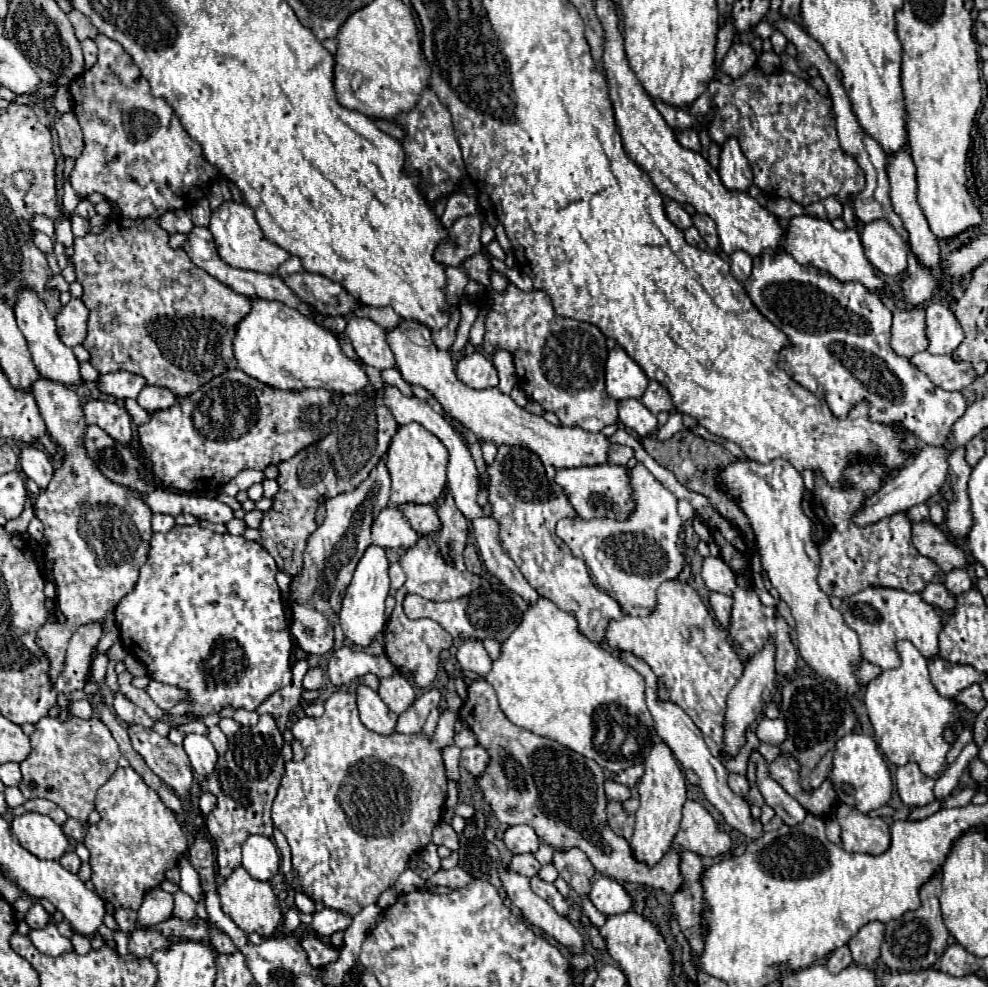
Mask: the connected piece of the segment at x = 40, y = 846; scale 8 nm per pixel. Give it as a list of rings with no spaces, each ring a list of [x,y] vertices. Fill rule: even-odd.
[[[37,812],[13,818],[11,830],[19,844],[41,860],[59,860],[69,848],[69,840],[61,826],[57,826],[49,816]]]

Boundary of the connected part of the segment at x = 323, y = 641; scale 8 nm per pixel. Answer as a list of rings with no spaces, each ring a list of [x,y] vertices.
[[[387,456],[377,462],[371,474],[353,492],[339,494],[325,502],[327,516],[307,542],[305,568],[301,576],[293,578],[289,594],[289,602],[293,608],[291,634],[307,654],[323,656],[333,648],[333,624],[339,620],[337,612],[341,608],[341,596],[345,596],[345,588],[353,578],[357,560],[371,544],[371,524],[375,516],[389,504],[391,480],[385,460]]]

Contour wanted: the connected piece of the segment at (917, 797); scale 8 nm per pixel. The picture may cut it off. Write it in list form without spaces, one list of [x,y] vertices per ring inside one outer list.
[[[915,762],[899,766],[895,772],[895,786],[907,806],[925,806],[935,800],[935,778],[925,776]]]

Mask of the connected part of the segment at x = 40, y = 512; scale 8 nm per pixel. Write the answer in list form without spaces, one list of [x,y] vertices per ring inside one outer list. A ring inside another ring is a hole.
[[[37,380],[33,384],[33,396],[39,406],[41,418],[45,420],[49,436],[65,448],[65,460],[63,466],[55,472],[51,484],[47,490],[43,490],[35,502],[35,514],[45,526],[45,554],[53,562],[53,576],[57,586],[57,604],[63,616],[67,618],[65,624],[49,622],[41,632],[37,632],[37,644],[45,650],[51,662],[49,676],[53,676],[53,682],[57,678],[57,672],[61,672],[61,664],[65,660],[65,644],[69,642],[69,636],[73,634],[73,628],[77,624],[85,624],[85,620],[103,620],[109,610],[117,606],[117,602],[129,594],[139,578],[139,568],[145,564],[149,554],[149,540],[153,536],[151,532],[151,510],[145,506],[145,502],[135,496],[125,486],[119,486],[111,482],[109,478],[101,476],[97,472],[97,466],[85,456],[85,450],[81,448],[81,436],[85,430],[85,420],[81,420],[81,402],[75,390],[65,388],[63,384],[57,384],[53,380]]]

